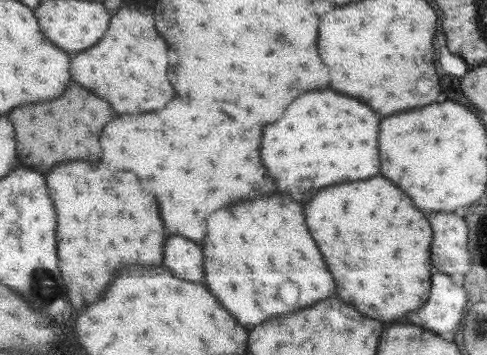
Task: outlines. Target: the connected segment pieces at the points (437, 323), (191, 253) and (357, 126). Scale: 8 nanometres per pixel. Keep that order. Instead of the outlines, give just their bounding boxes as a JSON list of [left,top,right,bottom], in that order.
[[407,274,465,332],[163,236,204,283],[261,90,379,202]]

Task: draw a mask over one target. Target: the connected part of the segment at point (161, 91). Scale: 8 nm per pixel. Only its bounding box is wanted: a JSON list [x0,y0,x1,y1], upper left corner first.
[71,2,173,114]

